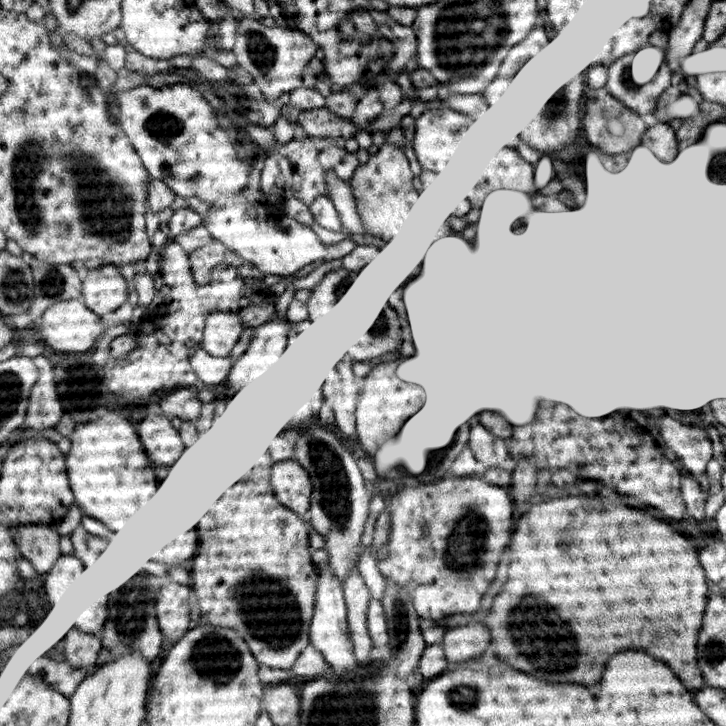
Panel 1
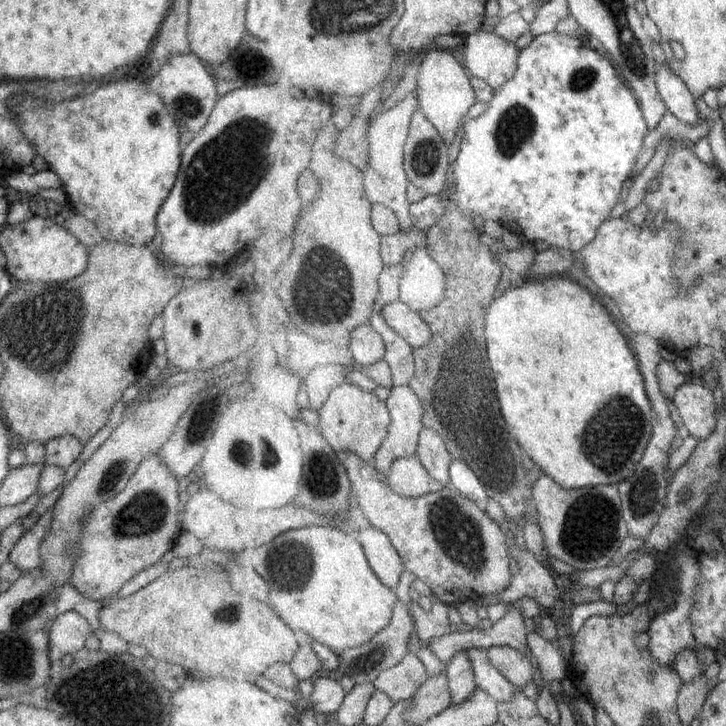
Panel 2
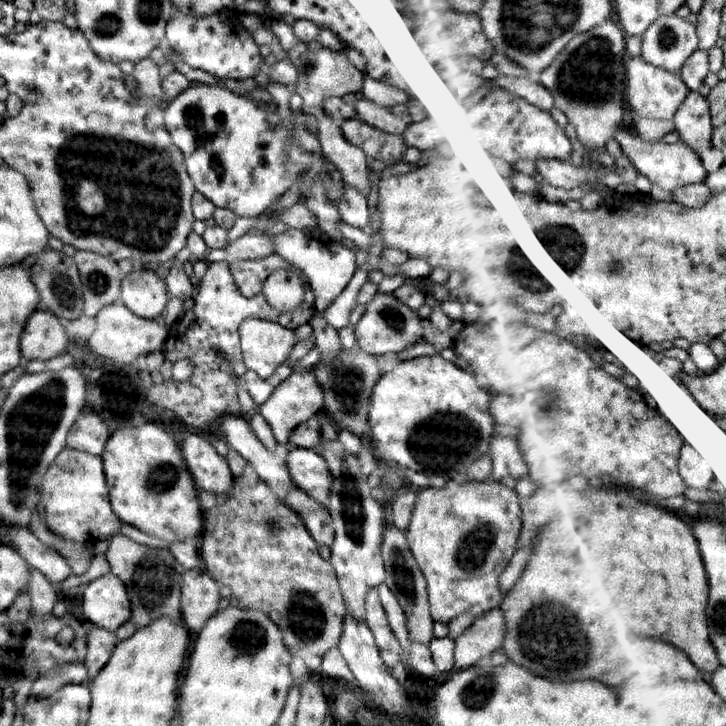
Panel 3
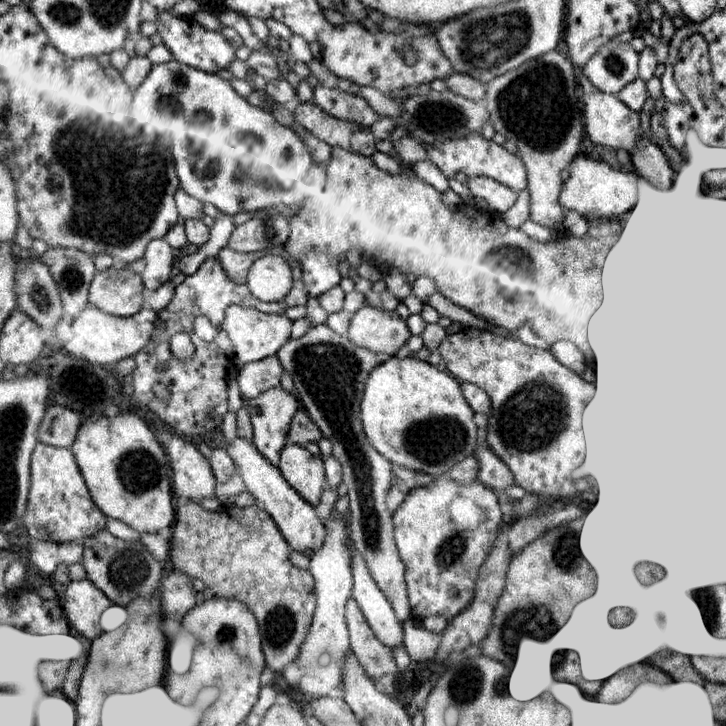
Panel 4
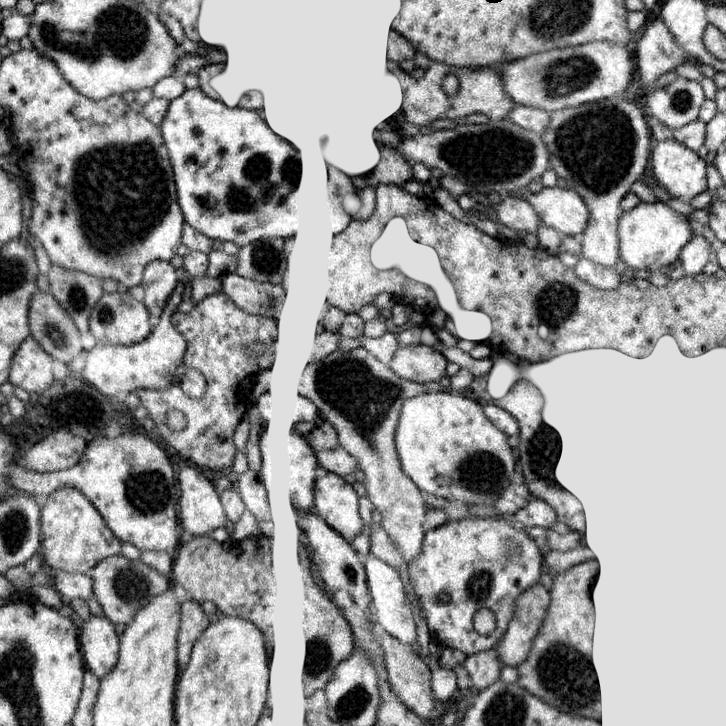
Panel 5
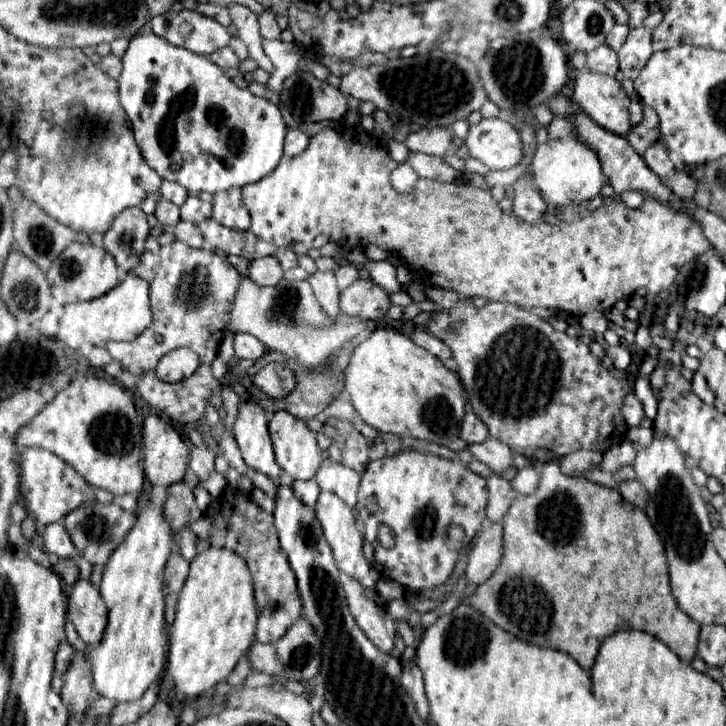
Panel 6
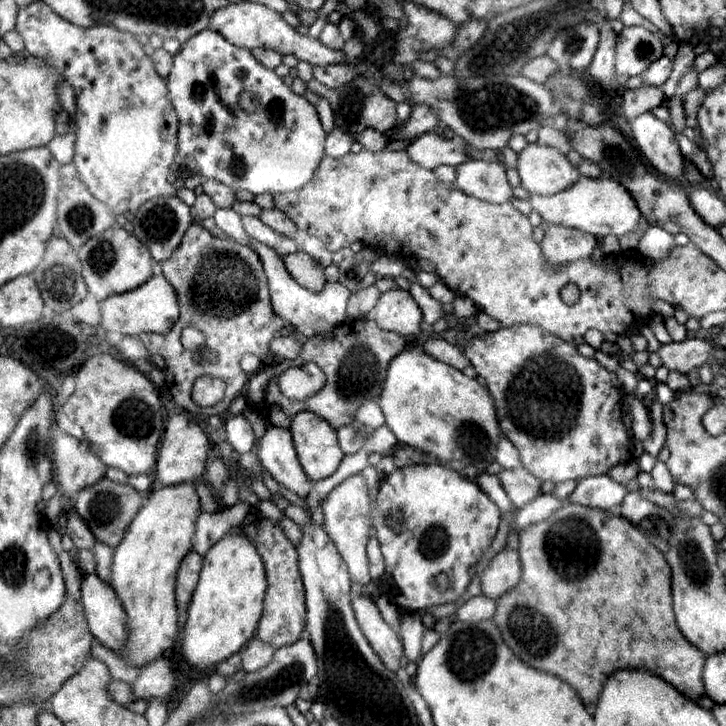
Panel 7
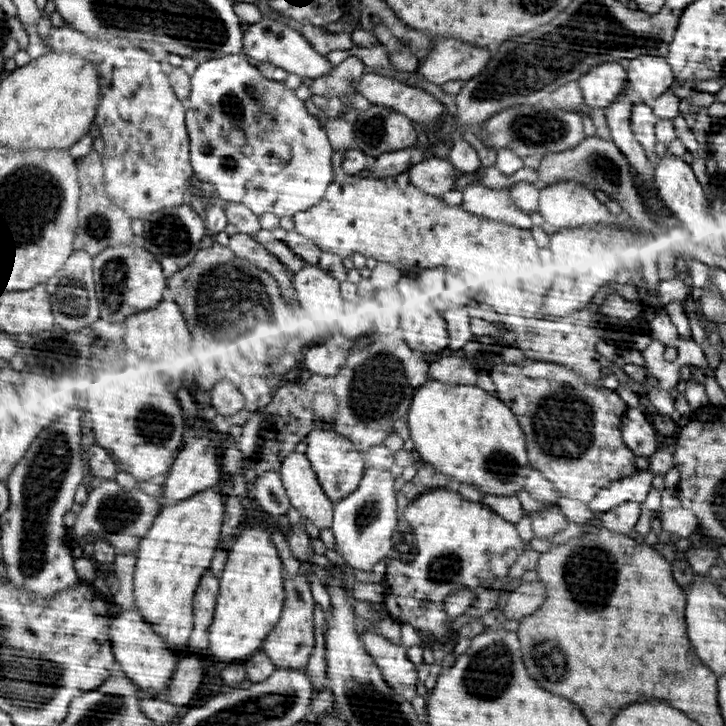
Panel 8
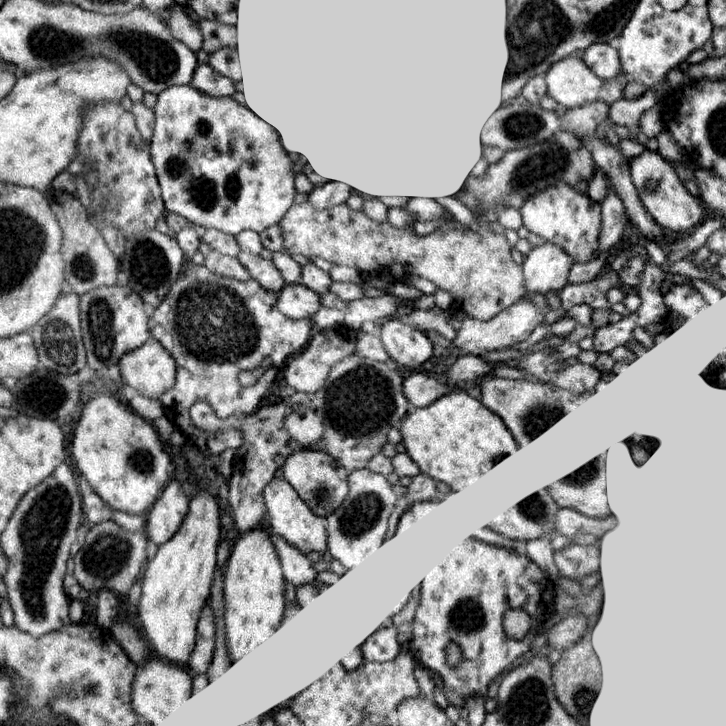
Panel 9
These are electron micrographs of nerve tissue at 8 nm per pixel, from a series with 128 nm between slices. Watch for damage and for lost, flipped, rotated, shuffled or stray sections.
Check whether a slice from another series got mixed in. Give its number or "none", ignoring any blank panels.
2

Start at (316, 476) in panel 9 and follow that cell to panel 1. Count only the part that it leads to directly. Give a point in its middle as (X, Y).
(292, 485)

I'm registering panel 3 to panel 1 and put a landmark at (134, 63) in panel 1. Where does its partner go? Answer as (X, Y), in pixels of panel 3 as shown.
(176, 75)

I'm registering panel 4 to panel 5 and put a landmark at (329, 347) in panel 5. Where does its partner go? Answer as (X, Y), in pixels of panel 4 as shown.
(295, 321)

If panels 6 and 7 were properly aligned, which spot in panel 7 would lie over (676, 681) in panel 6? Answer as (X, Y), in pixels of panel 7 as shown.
(676, 712)

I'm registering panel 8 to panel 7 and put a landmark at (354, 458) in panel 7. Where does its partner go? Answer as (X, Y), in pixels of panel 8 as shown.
(372, 474)

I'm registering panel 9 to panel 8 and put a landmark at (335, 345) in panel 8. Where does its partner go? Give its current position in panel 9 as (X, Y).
(311, 364)

